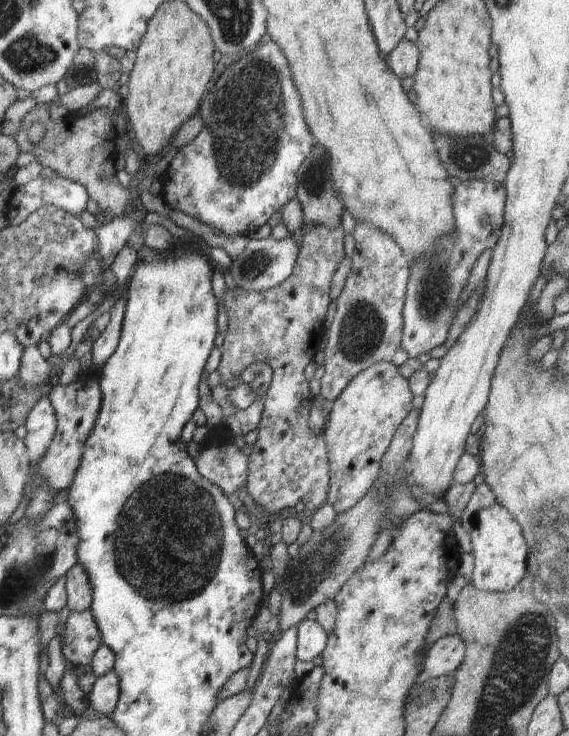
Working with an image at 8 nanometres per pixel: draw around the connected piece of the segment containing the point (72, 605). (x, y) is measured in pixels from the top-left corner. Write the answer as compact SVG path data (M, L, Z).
M76 562L66 573L65 588L67 592L67 608L71 612L88 610L92 604L92 586L86 570Z

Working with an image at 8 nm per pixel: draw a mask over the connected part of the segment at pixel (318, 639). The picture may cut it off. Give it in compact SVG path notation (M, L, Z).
M304 618L296 626L297 632L297 660L308 662L314 660L316 656L321 656L326 643L327 634L318 624L318 620Z

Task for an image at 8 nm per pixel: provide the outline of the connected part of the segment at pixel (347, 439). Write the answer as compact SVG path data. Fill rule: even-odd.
M382 361L355 376L332 403L323 439L328 453L327 503L337 513L346 512L370 490L380 474L382 456L410 410L414 395L398 366Z

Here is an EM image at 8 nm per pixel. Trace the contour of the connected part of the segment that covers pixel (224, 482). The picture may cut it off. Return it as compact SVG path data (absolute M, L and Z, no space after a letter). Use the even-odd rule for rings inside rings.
M220 384L211 388L211 395L213 402L220 406L222 418L221 422L216 428L208 429L208 433L205 435L203 442L203 450L200 452L200 456L196 458L195 465L198 472L206 477L214 486L217 486L226 494L238 493L238 490L246 490L246 478L248 478L248 464L250 464L250 458L244 452L234 445L232 439L235 436L242 436L248 434L250 430L256 430L260 422L260 414L262 410L258 408L248 408L248 410L236 408L230 400L228 400L228 394L230 394L229 384Z

